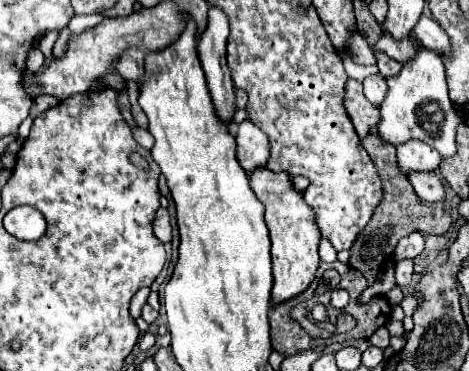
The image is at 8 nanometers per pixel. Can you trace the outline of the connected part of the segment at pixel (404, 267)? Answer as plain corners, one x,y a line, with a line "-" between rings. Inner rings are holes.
400,260
396,262
396,284
400,288
404,288
406,284
410,284
414,274
414,262
412,260

